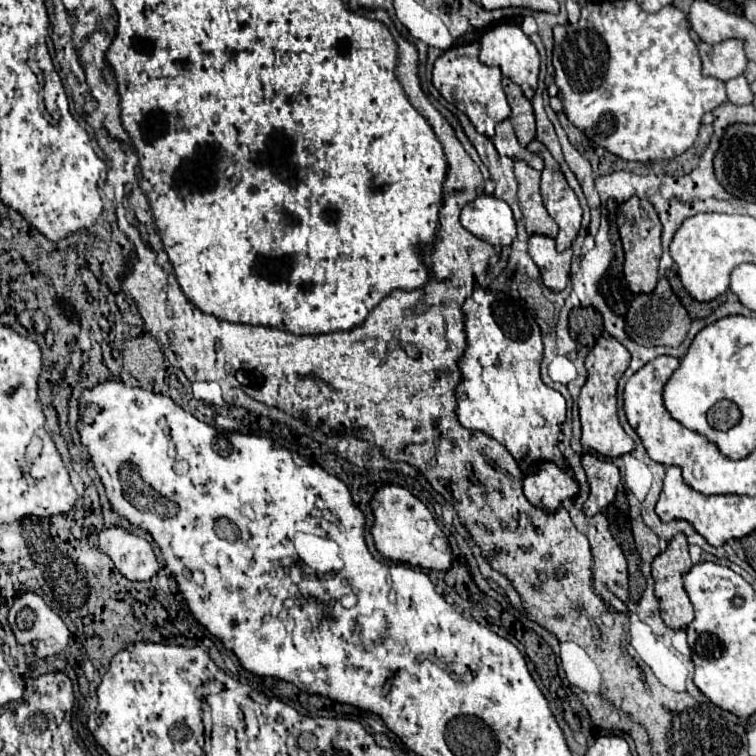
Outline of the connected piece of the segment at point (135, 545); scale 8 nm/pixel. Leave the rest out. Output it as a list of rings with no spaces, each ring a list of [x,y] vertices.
[[[124,527],[102,529],[100,549],[114,561],[116,569],[130,581],[150,581],[160,565],[154,555],[152,545]]]

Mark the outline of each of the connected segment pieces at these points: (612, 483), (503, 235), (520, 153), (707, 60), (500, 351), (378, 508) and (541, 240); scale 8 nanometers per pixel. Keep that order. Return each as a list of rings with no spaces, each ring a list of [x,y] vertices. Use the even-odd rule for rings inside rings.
[[[590,453],[582,455],[582,467],[590,483],[590,495],[588,495],[588,501],[584,503],[584,515],[592,517],[602,509],[606,509],[616,497],[620,471],[612,461]]]
[[[480,195],[462,209],[462,225],[478,239],[504,247],[510,245],[516,237],[516,223],[512,209],[506,201],[500,201],[492,195]]]
[[[506,119],[502,121],[498,127],[496,127],[496,135],[494,135],[494,147],[498,151],[498,155],[502,157],[510,157],[510,159],[520,159],[520,161],[526,161],[532,169],[536,171],[542,171],[544,169],[544,161],[530,153],[528,149],[524,149],[518,141],[516,141],[516,135],[514,135],[514,129],[512,129],[512,123]]]
[[[728,39],[716,45],[700,43],[700,59],[702,59],[702,73],[714,77],[718,81],[730,81],[744,73],[746,69],[746,55],[742,49],[742,41]]]
[[[478,283],[462,311],[466,351],[458,361],[462,379],[456,387],[456,417],[460,425],[494,437],[516,461],[552,461],[564,469],[558,435],[566,419],[566,401],[540,379],[542,339],[534,317],[518,299],[502,291],[490,295]]]
[[[382,485],[374,493],[370,505],[374,513],[374,523],[370,531],[374,537],[374,545],[382,557],[392,561],[404,561],[410,565],[420,565],[424,569],[434,571],[446,571],[450,567],[452,553],[446,535],[436,525],[428,507],[422,501],[418,501],[408,489],[400,485]]]
[[[532,235],[528,241],[528,251],[542,273],[544,287],[554,293],[562,291],[568,283],[572,251],[566,249],[564,253],[558,253],[554,239],[544,235]]]

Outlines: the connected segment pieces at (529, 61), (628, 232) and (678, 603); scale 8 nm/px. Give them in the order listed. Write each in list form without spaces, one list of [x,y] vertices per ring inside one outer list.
[[[498,25],[498,27],[492,27],[488,33],[484,33],[480,41],[480,61],[488,67],[500,67],[504,77],[508,77],[510,81],[522,87],[526,99],[534,97],[534,91],[538,85],[540,57],[534,43],[522,33],[518,25]]]
[[[630,197],[618,211],[618,231],[622,237],[626,261],[624,261],[624,277],[628,281],[628,287],[632,293],[652,293],[656,283],[658,283],[658,261],[662,255],[660,247],[660,219],[656,209],[640,199],[640,197]]]
[[[678,533],[668,543],[668,547],[652,561],[652,577],[656,581],[656,599],[660,603],[660,617],[670,629],[686,629],[694,619],[692,603],[690,603],[688,593],[684,591],[684,585],[682,585],[682,575],[688,573],[690,567],[692,567],[692,561],[688,555],[688,543],[682,533]]]

